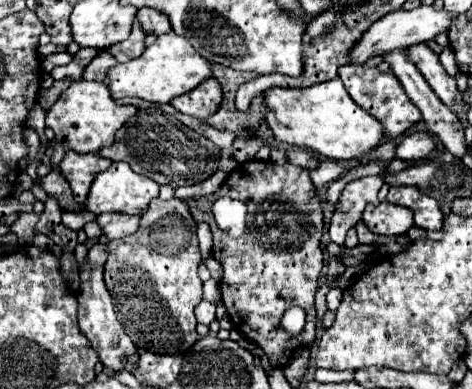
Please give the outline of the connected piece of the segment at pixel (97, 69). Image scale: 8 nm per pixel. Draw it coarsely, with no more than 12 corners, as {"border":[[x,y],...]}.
{"border":[[103,50],[85,70],[87,80],[109,84],[107,70],[117,60]]}

